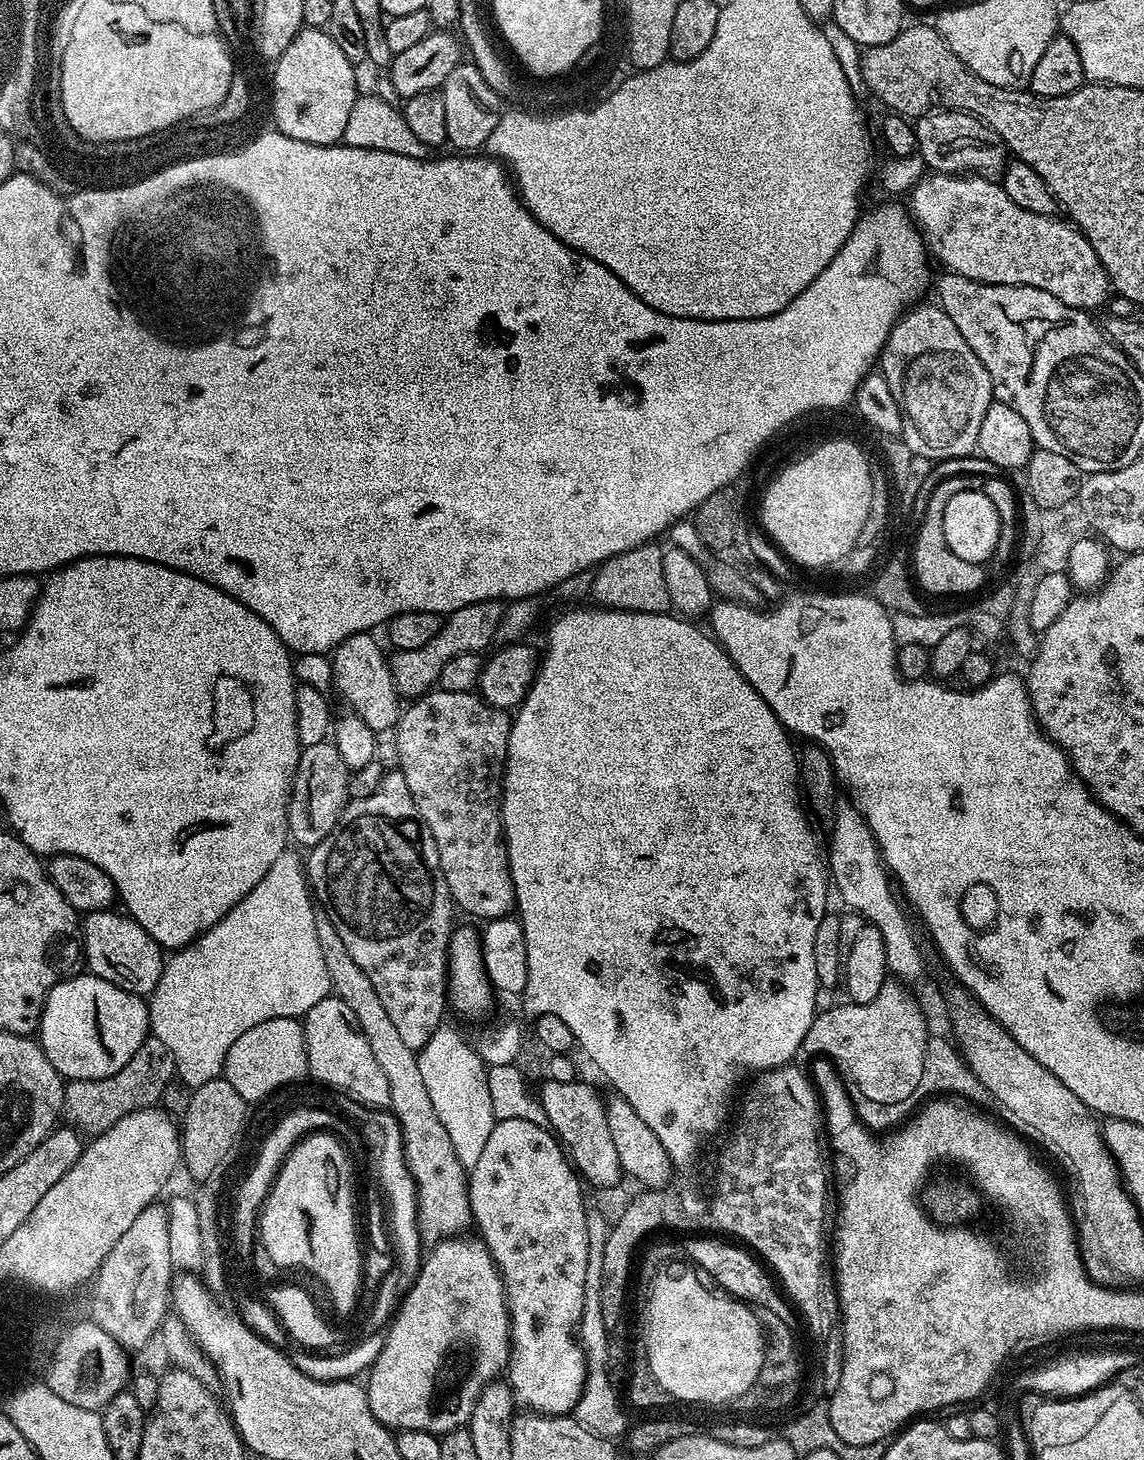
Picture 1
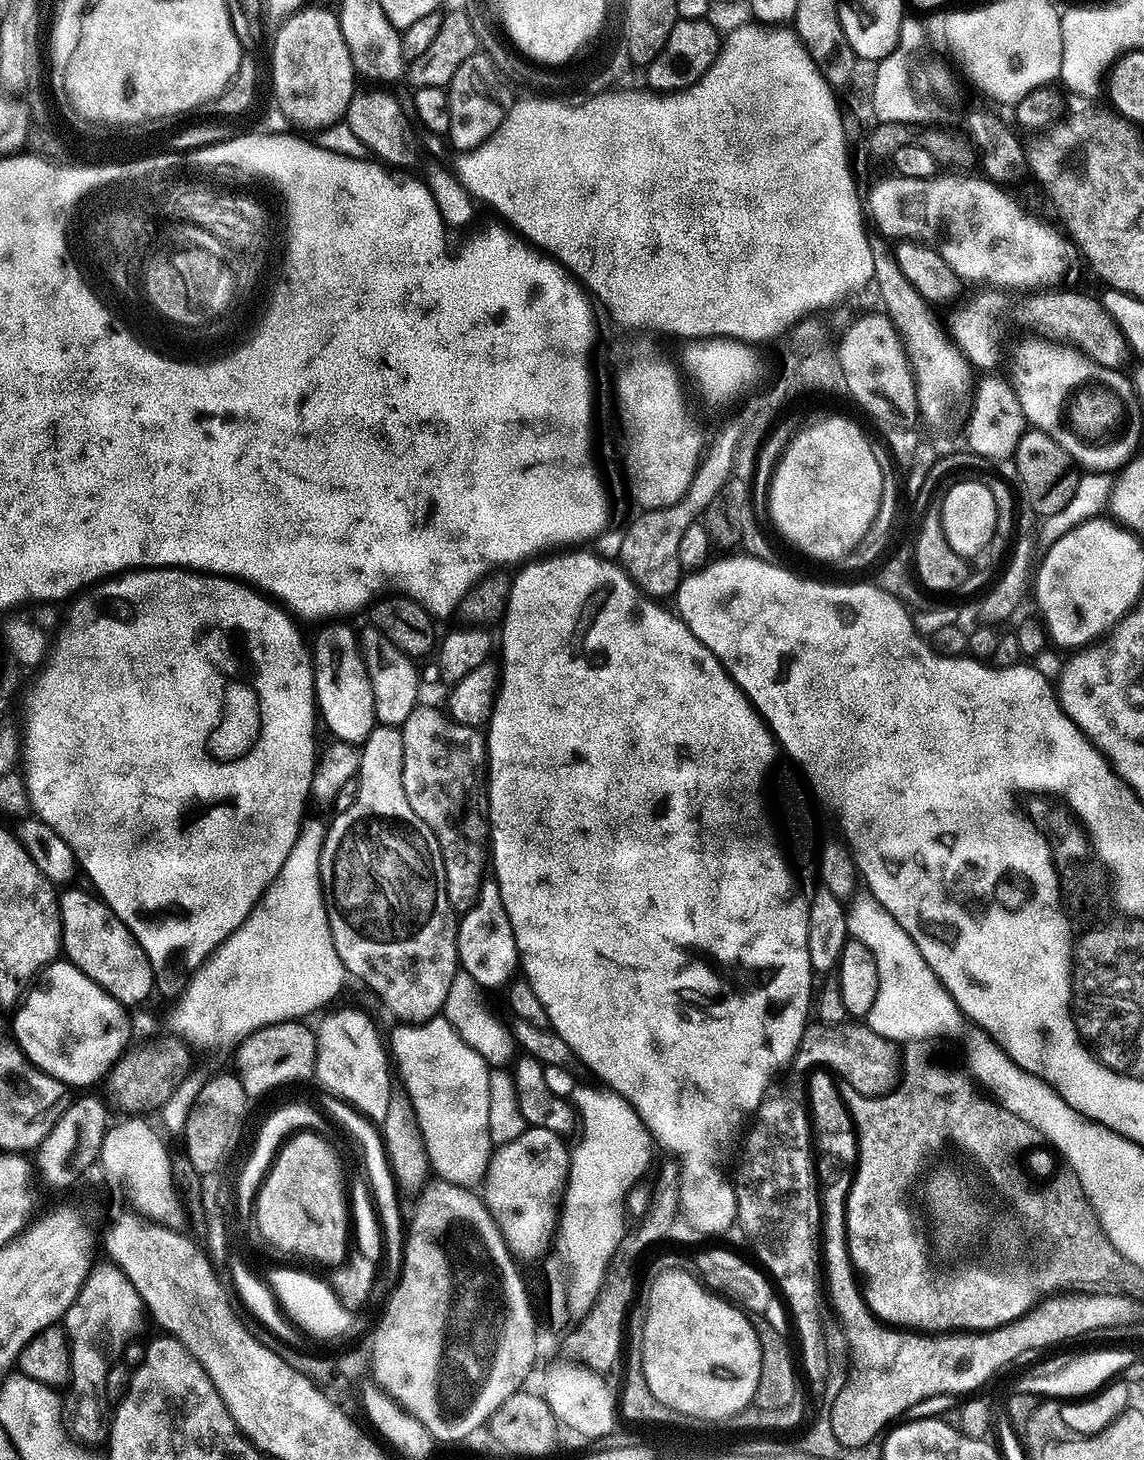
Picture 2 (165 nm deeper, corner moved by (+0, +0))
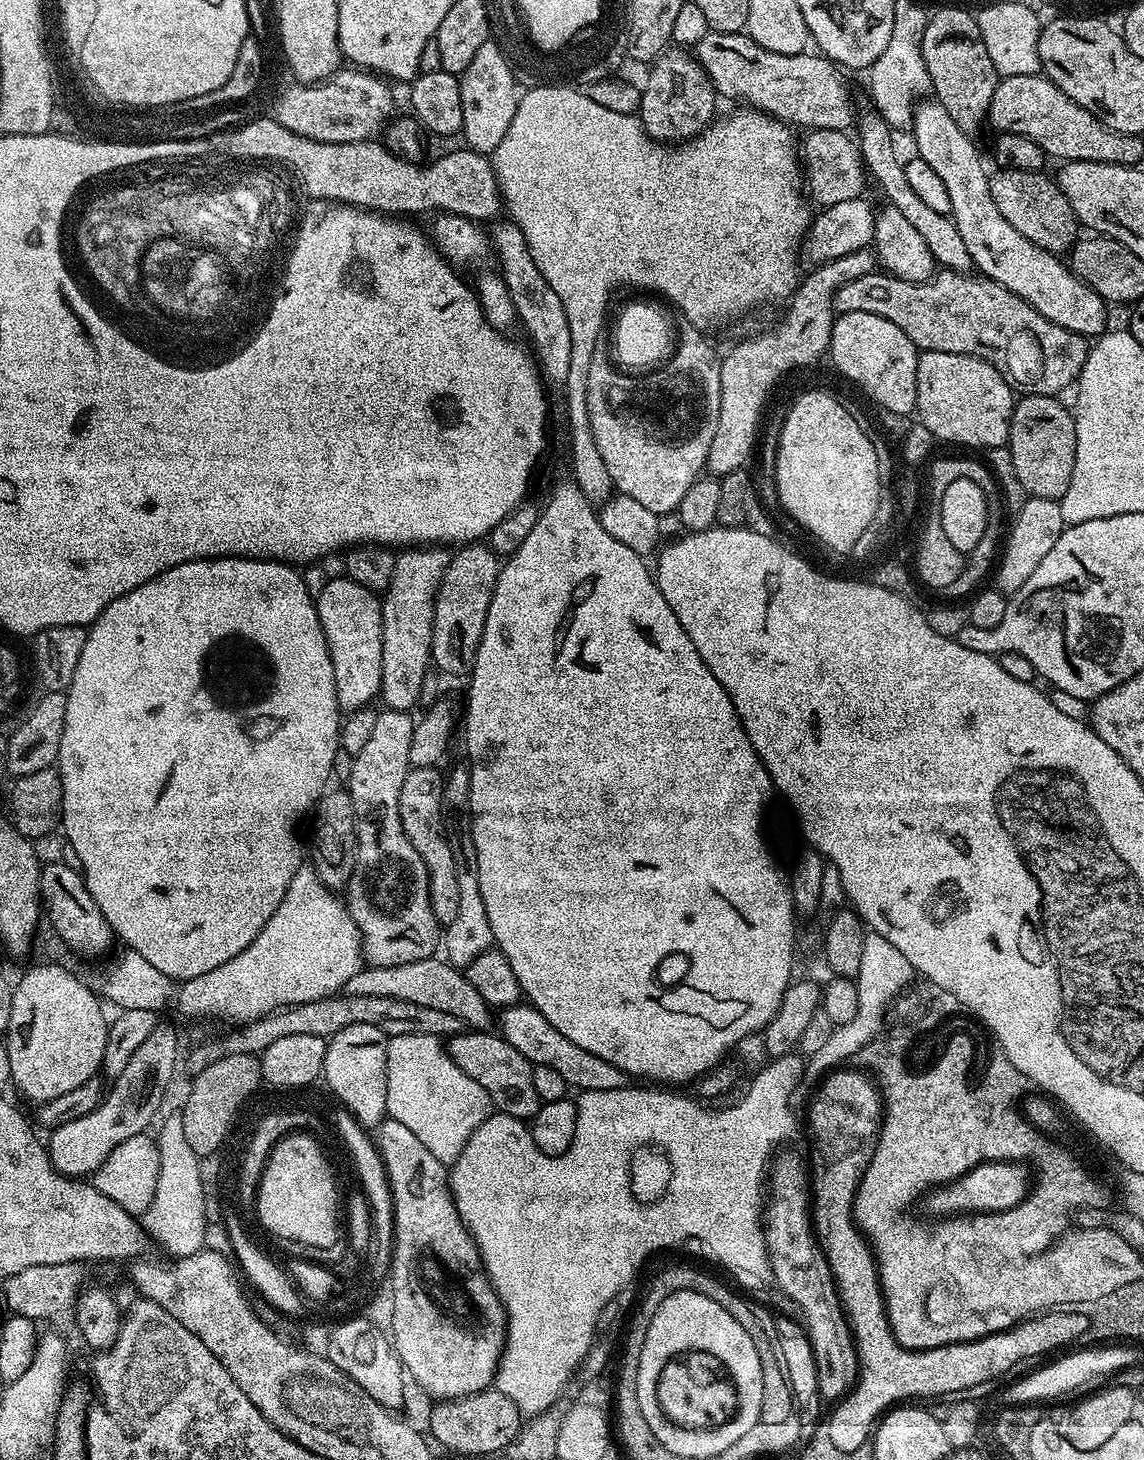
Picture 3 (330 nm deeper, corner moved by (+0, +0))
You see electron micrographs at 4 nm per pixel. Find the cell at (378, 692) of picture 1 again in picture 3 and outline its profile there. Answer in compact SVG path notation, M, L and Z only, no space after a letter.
M408 546L397 555L390 586L382 594L380 609L384 615L382 626L382 682L379 699L385 700L394 712L408 712L419 702L422 678L430 668L432 658L432 605L434 594L440 588L444 571L450 559L450 552L444 546Z

